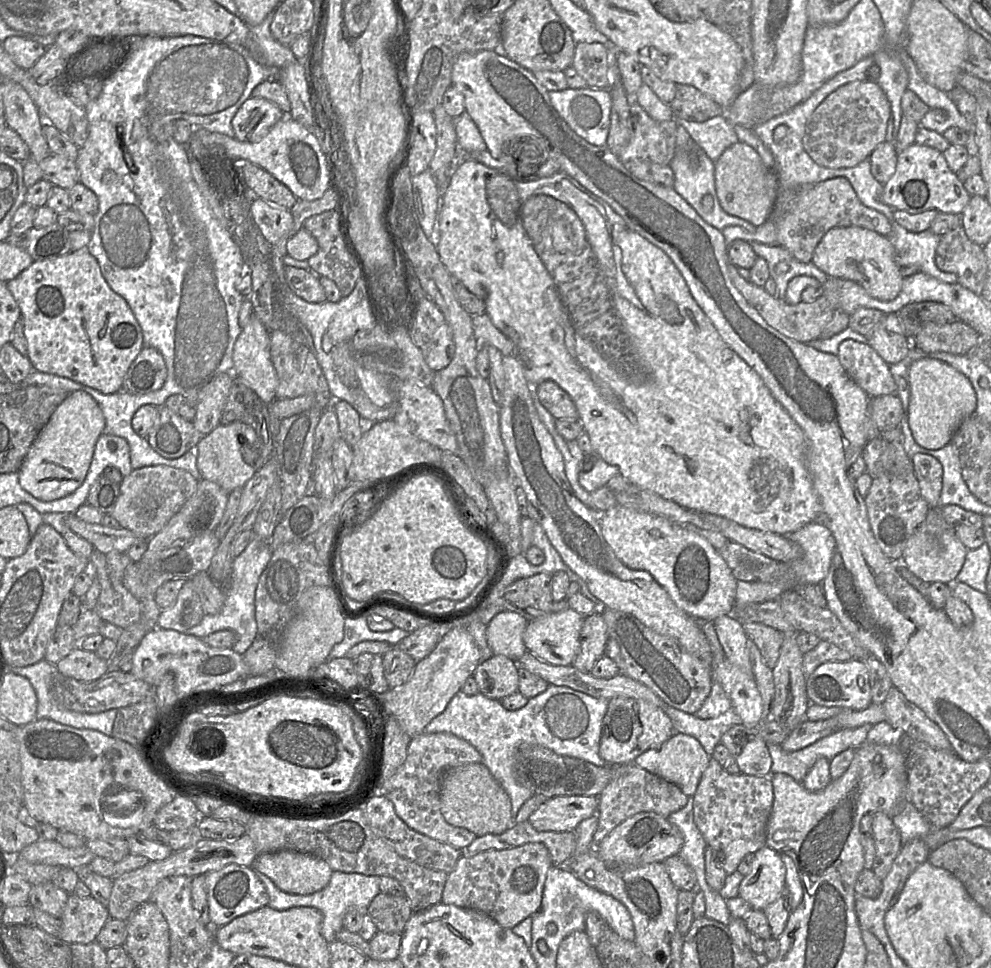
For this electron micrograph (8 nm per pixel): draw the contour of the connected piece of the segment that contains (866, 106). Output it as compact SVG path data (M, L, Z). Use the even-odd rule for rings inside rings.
M850 82L826 97L812 113L802 140L803 148L820 166L854 167L885 141L890 115L890 102L877 82Z

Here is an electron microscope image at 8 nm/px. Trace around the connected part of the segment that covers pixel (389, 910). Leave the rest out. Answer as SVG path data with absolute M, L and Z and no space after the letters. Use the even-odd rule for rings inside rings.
M383 892L374 897L367 913L371 916L378 931L400 934L404 932L408 920L413 915L406 896L395 896Z

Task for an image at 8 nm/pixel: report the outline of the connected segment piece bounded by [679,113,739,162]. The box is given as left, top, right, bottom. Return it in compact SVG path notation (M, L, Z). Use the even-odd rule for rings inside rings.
M725 113L704 122L679 120L679 125L688 132L694 143L714 162L728 147L739 141L735 128Z

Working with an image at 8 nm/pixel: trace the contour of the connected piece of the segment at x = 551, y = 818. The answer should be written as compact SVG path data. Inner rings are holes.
M556 796L547 799L528 821L538 831L575 831L582 821L598 814L598 809L598 797Z

